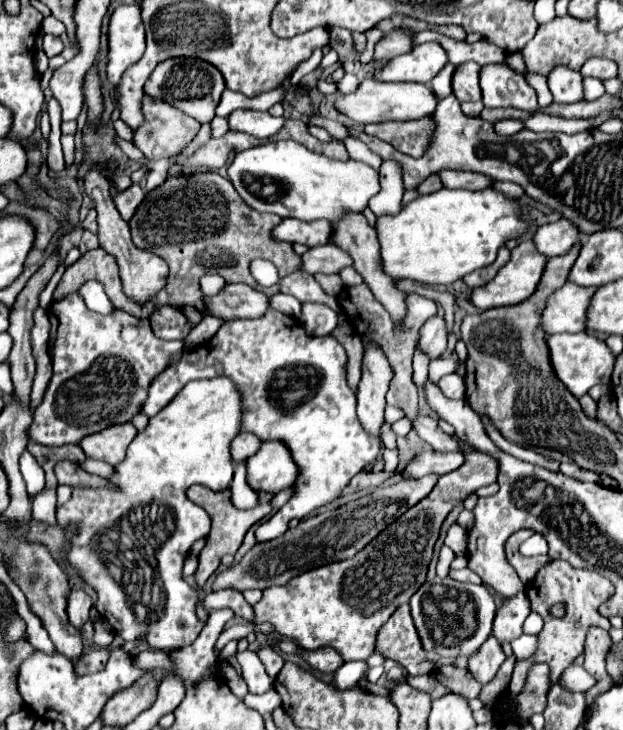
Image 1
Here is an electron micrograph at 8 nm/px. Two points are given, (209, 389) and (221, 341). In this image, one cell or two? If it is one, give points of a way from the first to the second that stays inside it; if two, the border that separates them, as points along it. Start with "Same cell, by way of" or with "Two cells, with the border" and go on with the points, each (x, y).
Two cells, with the border (150, 417), (156, 416), (162, 408), (165, 408), (188, 382), (226, 377), (236, 385), (237, 391), (240, 393), (242, 417), (239, 433)

